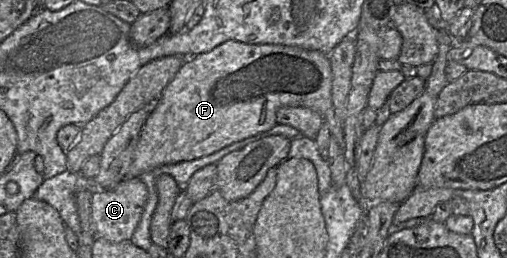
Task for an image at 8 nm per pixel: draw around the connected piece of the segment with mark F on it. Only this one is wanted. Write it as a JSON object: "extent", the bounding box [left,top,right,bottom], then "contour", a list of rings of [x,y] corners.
{"extent":[127,40,345,179],"contour":[[[229,40],[215,47],[210,52],[185,58],[186,60],[180,70],[177,72],[172,81],[166,86],[160,98],[153,104],[153,110],[148,115],[144,125],[142,126],[133,153],[133,160],[127,172],[127,179],[139,178],[143,173],[160,166],[195,160],[208,156],[235,142],[239,142],[259,133],[268,131],[277,124],[276,113],[282,107],[305,107],[319,113],[323,117],[324,122],[328,125],[331,136],[335,138],[344,153],[345,138],[343,123],[337,119],[332,103],[332,71],[328,55],[319,51],[306,50],[296,46],[285,46],[280,44],[246,44]]]}

